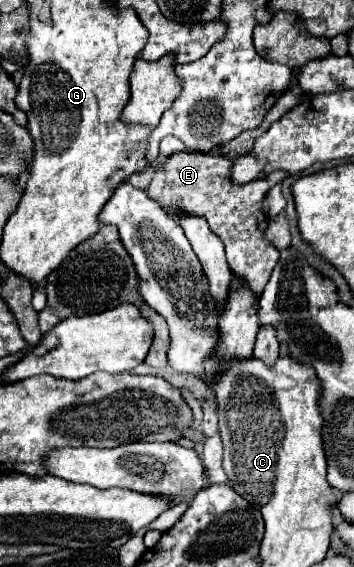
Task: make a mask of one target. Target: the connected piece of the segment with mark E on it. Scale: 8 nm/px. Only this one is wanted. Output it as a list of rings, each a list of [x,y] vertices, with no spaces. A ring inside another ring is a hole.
[[[198,151],[172,153],[170,157],[166,157],[166,161],[158,165],[146,193],[156,203],[160,203],[170,217],[180,211],[204,217],[210,229],[218,237],[222,237],[232,273],[238,279],[242,279],[256,297],[260,297],[264,285],[272,275],[272,269],[280,259],[276,247],[268,247],[268,243],[264,243],[264,231],[268,226],[268,219],[262,211],[262,195],[266,195],[270,187],[274,187],[287,177],[287,172],[277,170],[267,174],[265,179],[256,179],[248,185],[232,185],[230,167],[232,161],[222,155],[210,155]]]

